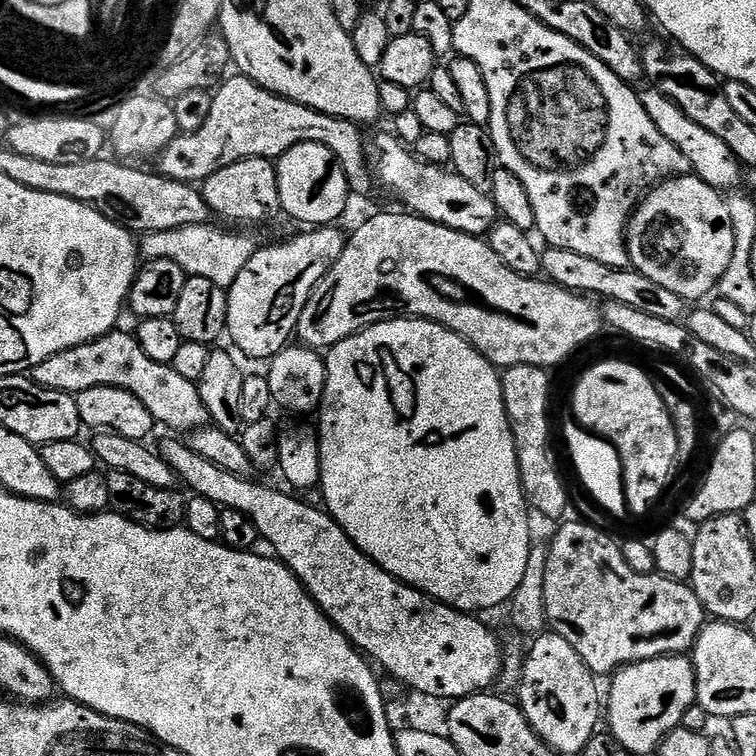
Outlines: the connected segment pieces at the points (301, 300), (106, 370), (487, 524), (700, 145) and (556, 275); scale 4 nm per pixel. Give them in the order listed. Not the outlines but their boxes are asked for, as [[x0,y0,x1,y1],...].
[[226,226,345,362],[31,330,209,434],[318,318,534,614],[639,86,742,190],[542,246,686,324]]

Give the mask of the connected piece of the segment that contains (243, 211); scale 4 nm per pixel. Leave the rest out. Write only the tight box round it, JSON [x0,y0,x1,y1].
[202,158,281,224]

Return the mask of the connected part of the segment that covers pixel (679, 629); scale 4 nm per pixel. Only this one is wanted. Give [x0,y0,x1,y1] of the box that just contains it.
[544,523,706,674]

